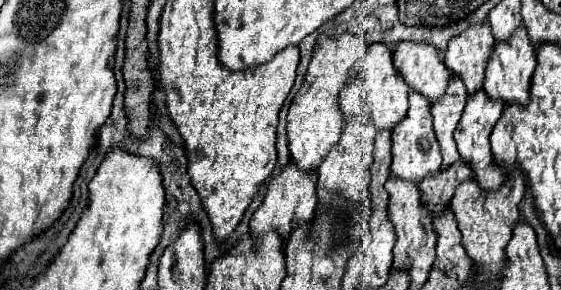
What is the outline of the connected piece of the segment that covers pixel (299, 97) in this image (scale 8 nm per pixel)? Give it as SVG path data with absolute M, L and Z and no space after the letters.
M352 33L326 37L320 43L316 43L304 85L294 95L294 101L288 109L288 127L286 127L288 149L290 149L290 157L296 161L300 169L314 171L322 163L330 147L338 141L344 125L340 111L340 89L346 85L348 71L352 63L356 63L356 59L362 57L364 47L366 47L364 41Z

